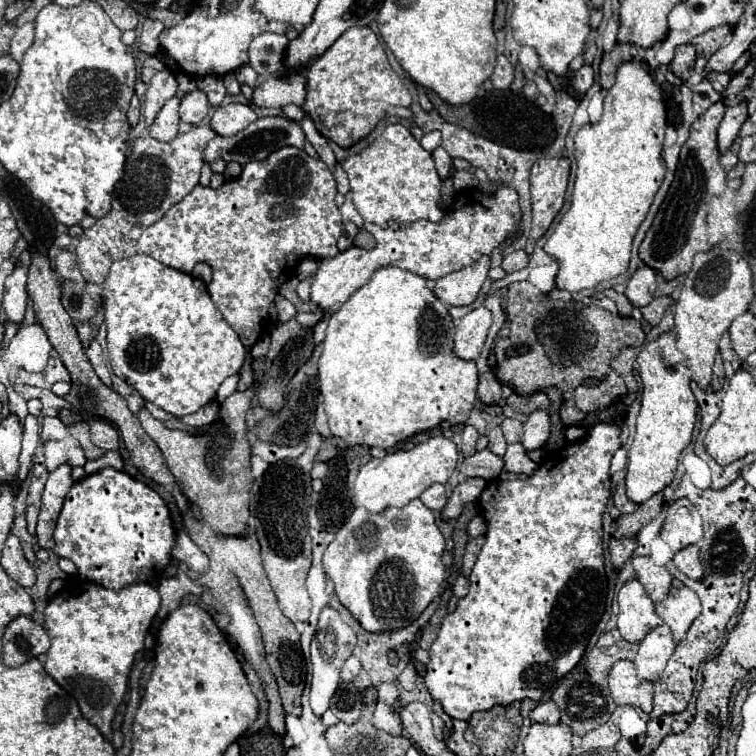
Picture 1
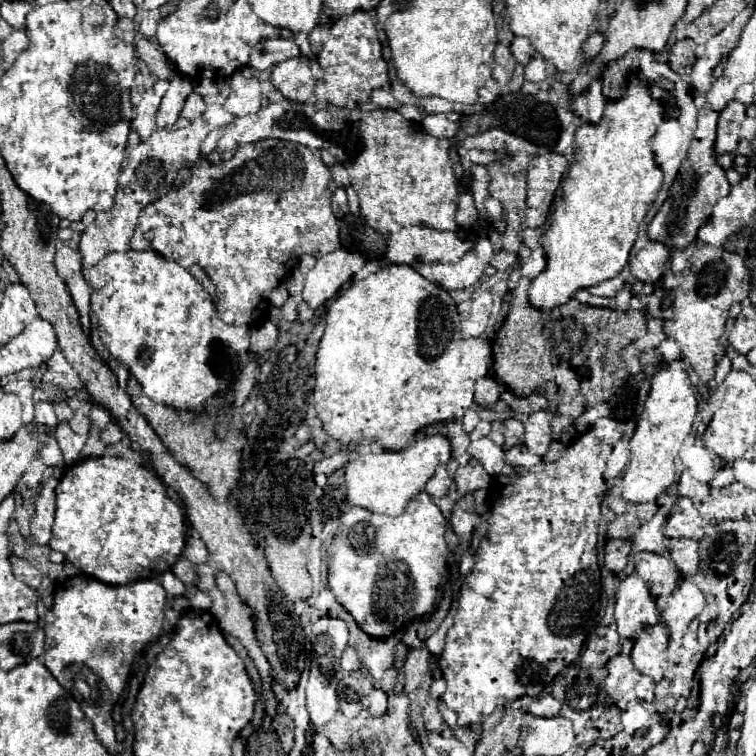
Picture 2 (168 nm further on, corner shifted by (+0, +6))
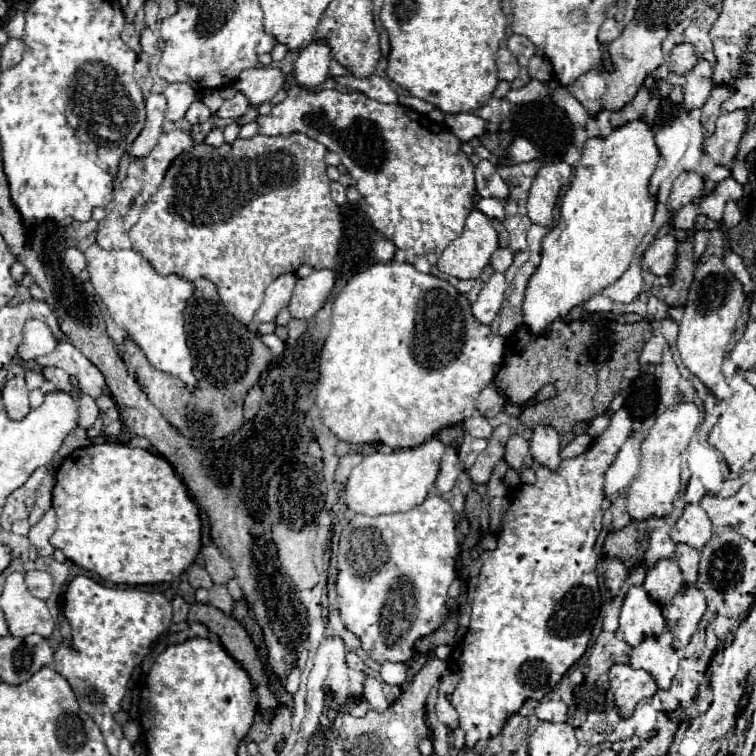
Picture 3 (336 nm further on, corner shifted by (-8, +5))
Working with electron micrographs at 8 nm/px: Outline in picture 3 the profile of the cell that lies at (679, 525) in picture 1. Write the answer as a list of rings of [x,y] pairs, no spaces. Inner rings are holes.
[[[685,505],[685,511],[671,531],[675,543],[685,543],[693,549],[703,549],[711,539],[711,521],[701,505]]]

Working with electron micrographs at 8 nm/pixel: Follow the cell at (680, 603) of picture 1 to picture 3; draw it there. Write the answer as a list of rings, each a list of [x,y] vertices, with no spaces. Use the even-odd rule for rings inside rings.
[[[683,587],[669,605],[677,611],[677,617],[667,619],[667,627],[673,633],[673,647],[683,649],[705,613],[705,595],[697,587]]]

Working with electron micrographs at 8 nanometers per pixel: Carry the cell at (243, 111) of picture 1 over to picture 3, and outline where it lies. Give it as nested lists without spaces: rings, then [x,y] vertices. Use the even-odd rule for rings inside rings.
[[[251,67],[241,71],[241,75],[235,81],[235,87],[249,99],[251,105],[259,107],[265,101],[271,101],[271,97],[283,87],[285,73],[279,67]]]

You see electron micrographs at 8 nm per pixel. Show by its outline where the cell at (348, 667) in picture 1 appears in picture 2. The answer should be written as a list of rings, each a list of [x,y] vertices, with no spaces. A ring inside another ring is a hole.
[[[353,648],[345,650],[343,656],[341,656],[341,670],[345,670],[345,672],[355,672],[357,668],[359,668],[359,664],[357,664],[357,654],[355,654],[355,650],[353,650]]]

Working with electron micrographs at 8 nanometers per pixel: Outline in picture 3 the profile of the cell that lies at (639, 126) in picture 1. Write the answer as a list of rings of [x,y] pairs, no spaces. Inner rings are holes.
[[[606,109],[598,113],[596,135],[584,127],[587,139],[595,139],[589,139],[583,147],[581,165],[575,169],[573,181],[561,201],[559,223],[541,241],[541,263],[529,277],[523,299],[523,323],[533,335],[543,335],[555,319],[565,317],[573,307],[615,283],[651,229],[655,197],[649,195],[647,187],[659,161],[653,129],[637,119],[613,131],[611,113]],[[603,121],[609,137],[597,139]]]

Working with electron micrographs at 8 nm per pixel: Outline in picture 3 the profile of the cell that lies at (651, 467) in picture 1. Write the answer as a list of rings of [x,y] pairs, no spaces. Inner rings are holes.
[[[677,403],[659,415],[655,425],[649,429],[641,445],[641,469],[627,491],[627,511],[631,519],[645,521],[651,517],[667,517],[673,511],[673,503],[679,497],[681,483],[681,453],[689,445],[697,425],[701,423],[701,411],[695,403]]]

